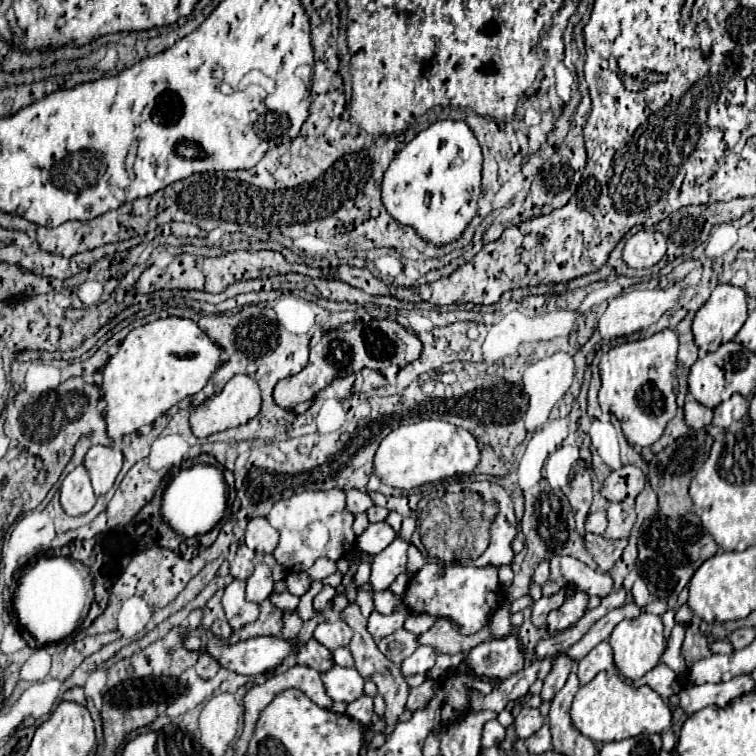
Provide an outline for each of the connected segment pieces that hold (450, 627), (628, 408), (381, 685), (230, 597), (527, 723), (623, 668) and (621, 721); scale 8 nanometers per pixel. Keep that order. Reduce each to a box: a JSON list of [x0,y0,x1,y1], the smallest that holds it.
[[419,618,491,654],[599,330,677,448],[341,604,409,726],[223,580,259,632],[515,706,545,740],[609,612,665,682],[571,672,675,752]]

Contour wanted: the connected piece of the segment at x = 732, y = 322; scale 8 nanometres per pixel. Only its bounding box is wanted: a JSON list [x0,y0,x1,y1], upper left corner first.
[693,284,747,356]

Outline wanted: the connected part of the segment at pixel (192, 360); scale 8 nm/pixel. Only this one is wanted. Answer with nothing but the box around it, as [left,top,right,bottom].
[101,316,221,440]

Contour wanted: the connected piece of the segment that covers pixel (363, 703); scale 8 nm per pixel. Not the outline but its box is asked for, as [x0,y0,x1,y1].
[345,694,373,726]

